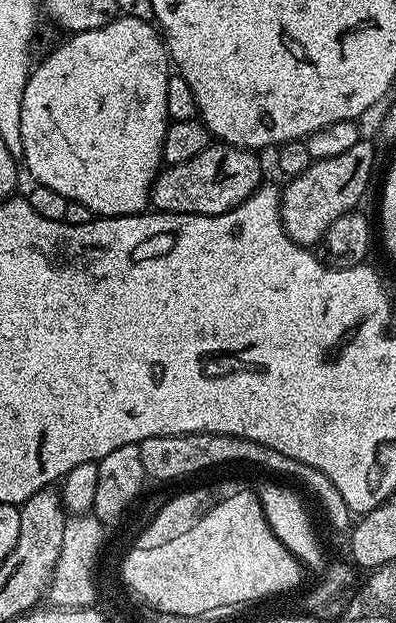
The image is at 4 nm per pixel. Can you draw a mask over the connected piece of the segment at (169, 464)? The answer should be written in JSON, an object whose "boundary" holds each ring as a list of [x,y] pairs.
{"boundary":[[[196,432],[186,436],[156,436],[141,441],[141,457],[143,458],[143,470],[150,481],[153,480],[181,480],[184,476],[193,476],[204,468],[217,468],[220,464],[254,464],[265,472],[277,478],[284,478],[294,485],[302,484],[310,488],[317,495],[325,516],[337,528],[348,529],[351,524],[351,513],[347,502],[343,502],[343,494],[335,490],[335,482],[327,478],[315,466],[307,466],[303,462],[297,462],[295,458],[287,458],[287,454],[279,454],[279,450],[271,450],[271,446],[263,446],[259,442],[251,442],[247,438],[228,436],[227,434],[211,434],[210,432]]]}

